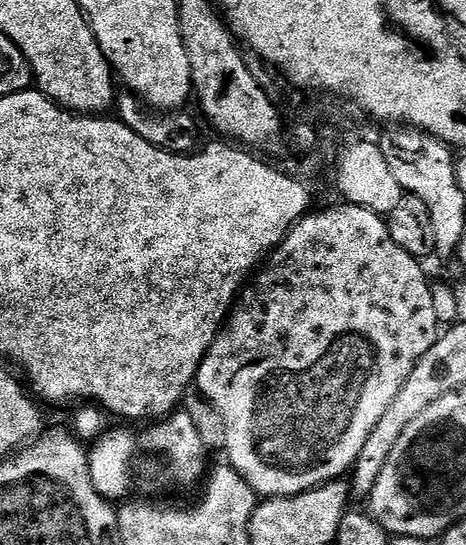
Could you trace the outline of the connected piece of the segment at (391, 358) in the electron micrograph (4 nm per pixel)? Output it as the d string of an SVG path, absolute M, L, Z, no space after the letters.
M339 204L333 209L305 213L282 238L280 244L268 254L263 264L255 270L250 284L241 288L210 351L206 351L200 370L196 373L195 388L200 388L201 395L216 408L216 413L220 416L220 425L224 428L224 449L228 452L227 464L231 465L234 471L238 471L238 475L242 475L242 479L246 479L253 491L264 499L293 497L296 493L316 489L327 481L347 474L358 459L358 451L362 451L370 431L374 431L378 419L382 419L383 412L394 401L394 395L398 395L398 391L402 389L402 383L406 383L410 371L414 371L418 359L426 355L426 351L436 342L438 336L432 285L420 266L423 264L406 251L402 251L402 247L398 247L394 239L390 239L388 222L381 214L366 211L366 207Z

